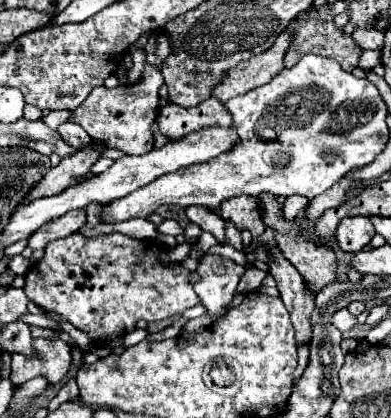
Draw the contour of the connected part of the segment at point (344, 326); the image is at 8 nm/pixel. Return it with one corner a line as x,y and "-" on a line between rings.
342,308
342,310
338,310
338,312
334,314
332,324
334,324
340,332
348,332
354,324
358,324
358,320
356,320
354,314
350,314
346,308

